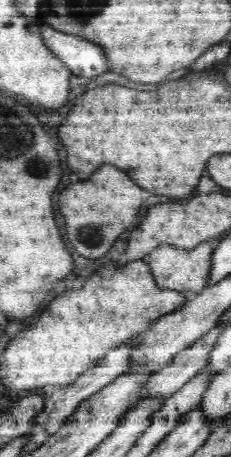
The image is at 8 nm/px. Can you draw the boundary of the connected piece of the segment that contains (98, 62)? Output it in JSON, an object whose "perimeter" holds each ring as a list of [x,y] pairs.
{"perimeter":[[[45,23],[42,24],[41,33],[50,51],[62,59],[71,75],[87,80],[110,71],[106,53],[98,43],[56,30]]]}

